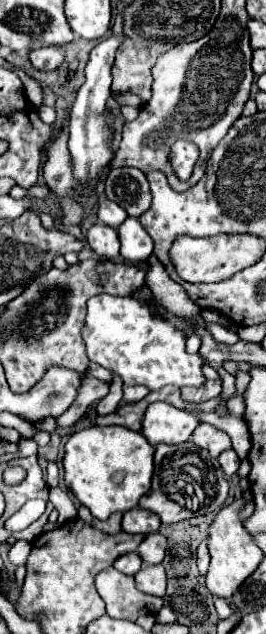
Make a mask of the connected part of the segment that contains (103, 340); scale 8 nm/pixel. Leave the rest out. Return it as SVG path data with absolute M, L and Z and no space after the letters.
M97 294L87 302L87 320L83 328L87 356L91 362L117 372L125 386L143 384L149 390L159 390L167 384L201 386L203 360L199 354L185 352L185 334L163 318L153 318L147 304L135 298Z

